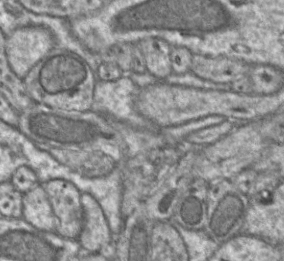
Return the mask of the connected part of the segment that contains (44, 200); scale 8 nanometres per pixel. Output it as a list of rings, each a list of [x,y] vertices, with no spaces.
[[[37,184],[22,197],[22,218],[38,230],[56,233],[58,219],[42,184]]]

